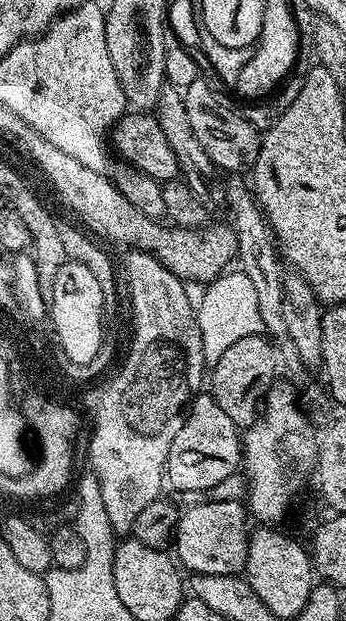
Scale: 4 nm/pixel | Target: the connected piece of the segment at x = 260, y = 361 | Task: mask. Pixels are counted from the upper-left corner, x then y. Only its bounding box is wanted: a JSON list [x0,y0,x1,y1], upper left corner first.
[209,333,278,427]

